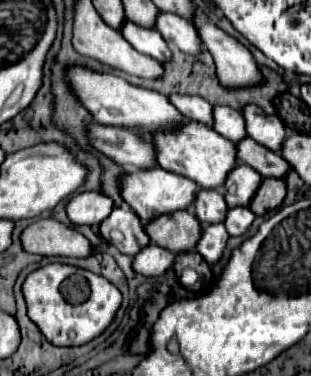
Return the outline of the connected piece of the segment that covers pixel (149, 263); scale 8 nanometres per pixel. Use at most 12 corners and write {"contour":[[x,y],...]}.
{"contour":[[154,243],[142,249],[132,269],[158,277],[174,263],[174,255]]}

